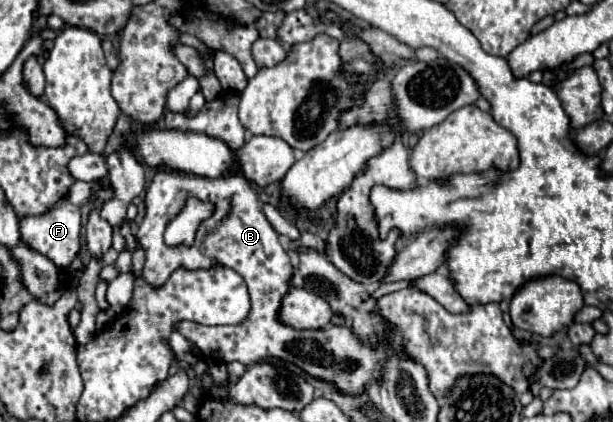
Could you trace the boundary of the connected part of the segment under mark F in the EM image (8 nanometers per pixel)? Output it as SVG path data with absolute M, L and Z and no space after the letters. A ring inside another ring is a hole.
M61 199L45 215L21 219L21 239L29 247L33 247L35 251L39 251L45 257L53 259L53 263L57 263L57 267L69 269L71 261L75 259L75 255L81 249L81 213L73 203L69 203L67 199Z

